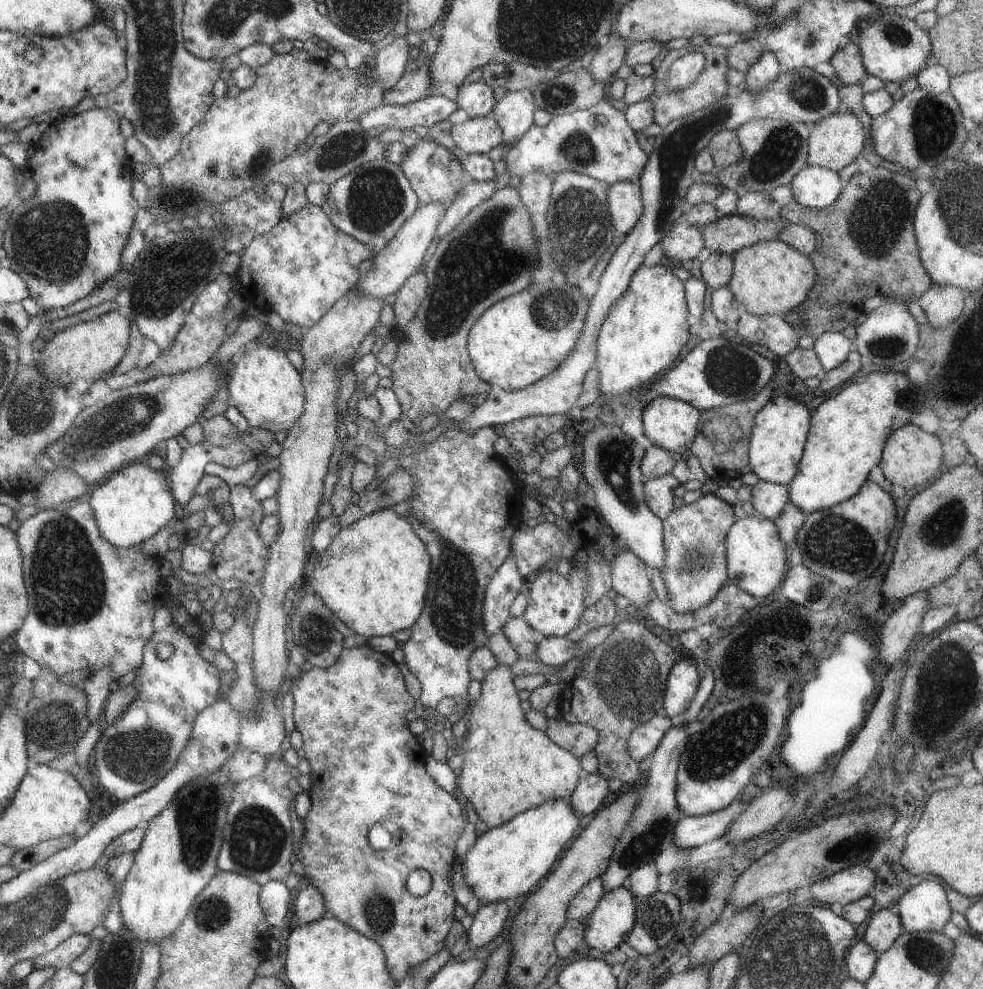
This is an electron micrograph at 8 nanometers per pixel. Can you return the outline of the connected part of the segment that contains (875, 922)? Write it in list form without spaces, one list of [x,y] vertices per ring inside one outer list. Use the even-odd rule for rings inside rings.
[[[884,908],[870,915],[864,930],[864,942],[881,955],[903,932],[900,916],[891,909]]]

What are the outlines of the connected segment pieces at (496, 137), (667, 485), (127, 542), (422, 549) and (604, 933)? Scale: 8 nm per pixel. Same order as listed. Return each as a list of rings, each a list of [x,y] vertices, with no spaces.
[[[489,116],[474,117],[456,124],[453,128],[456,146],[465,150],[467,154],[487,154],[492,148],[503,144],[502,130],[498,122]]]
[[[672,474],[645,480],[643,490],[646,504],[661,519],[665,519],[674,509],[674,490],[681,485]]]
[[[147,461],[130,464],[92,490],[92,503],[102,536],[120,548],[132,548],[156,536],[181,514],[181,506],[165,470],[155,470]]]
[[[393,509],[365,516],[345,527],[332,546],[318,554],[307,588],[318,592],[356,634],[369,639],[413,628],[429,603],[433,556],[414,524]]]
[[[622,886],[607,892],[589,915],[583,942],[588,948],[608,953],[620,945],[634,928],[636,898]]]

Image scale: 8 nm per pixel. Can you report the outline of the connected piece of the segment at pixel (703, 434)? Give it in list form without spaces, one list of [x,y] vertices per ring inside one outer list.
[[[766,384],[750,400],[700,411],[698,434],[692,441],[687,454],[698,458],[708,478],[722,482],[741,476],[742,468],[749,464],[748,449],[752,426],[754,426],[754,417],[771,399],[772,389]]]

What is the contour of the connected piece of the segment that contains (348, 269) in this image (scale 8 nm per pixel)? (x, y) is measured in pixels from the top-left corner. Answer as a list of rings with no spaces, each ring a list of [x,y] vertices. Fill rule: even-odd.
[[[308,202],[272,232],[258,235],[242,253],[238,281],[244,296],[264,313],[277,312],[289,324],[313,327],[360,282],[360,264],[376,258],[370,246],[340,232],[322,206]]]

